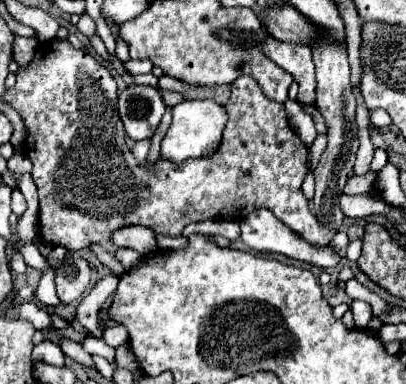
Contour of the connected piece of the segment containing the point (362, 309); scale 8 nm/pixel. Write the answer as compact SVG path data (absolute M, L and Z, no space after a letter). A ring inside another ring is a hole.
M353 300L353 304L351 304L351 312L353 312L353 318L355 318L355 324L357 324L357 328L367 328L367 322L369 322L369 318L373 316L371 314L371 306L367 304L367 302L363 302L363 300Z

